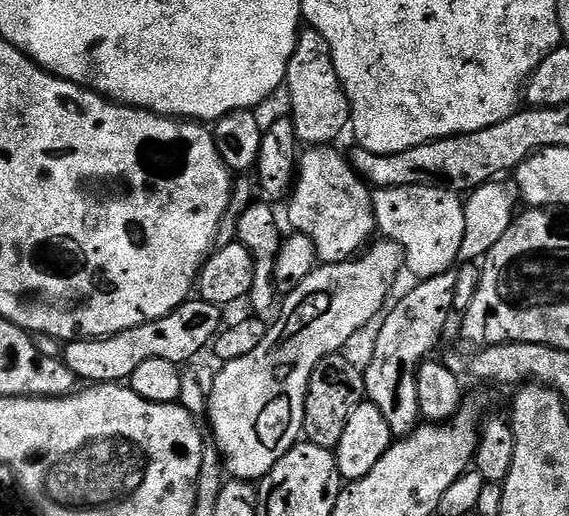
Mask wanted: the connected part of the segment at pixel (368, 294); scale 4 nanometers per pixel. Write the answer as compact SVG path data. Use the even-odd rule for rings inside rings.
M374 242L346 263L326 263L314 267L312 273L303 277L295 290L284 296L285 308L281 311L281 323L274 327L272 324L266 330L263 341L259 341L259 345L255 345L247 357L239 357L239 361L226 363L218 370L214 377L214 387L207 393L207 420L213 426L213 435L217 438L215 446L223 456L226 472L234 480L264 479L270 469L296 445L303 435L305 394L315 365L319 365L323 357L344 352L344 347L373 318L376 320L386 310L390 302L389 290L397 274L403 271L403 254L399 244L380 242Z

